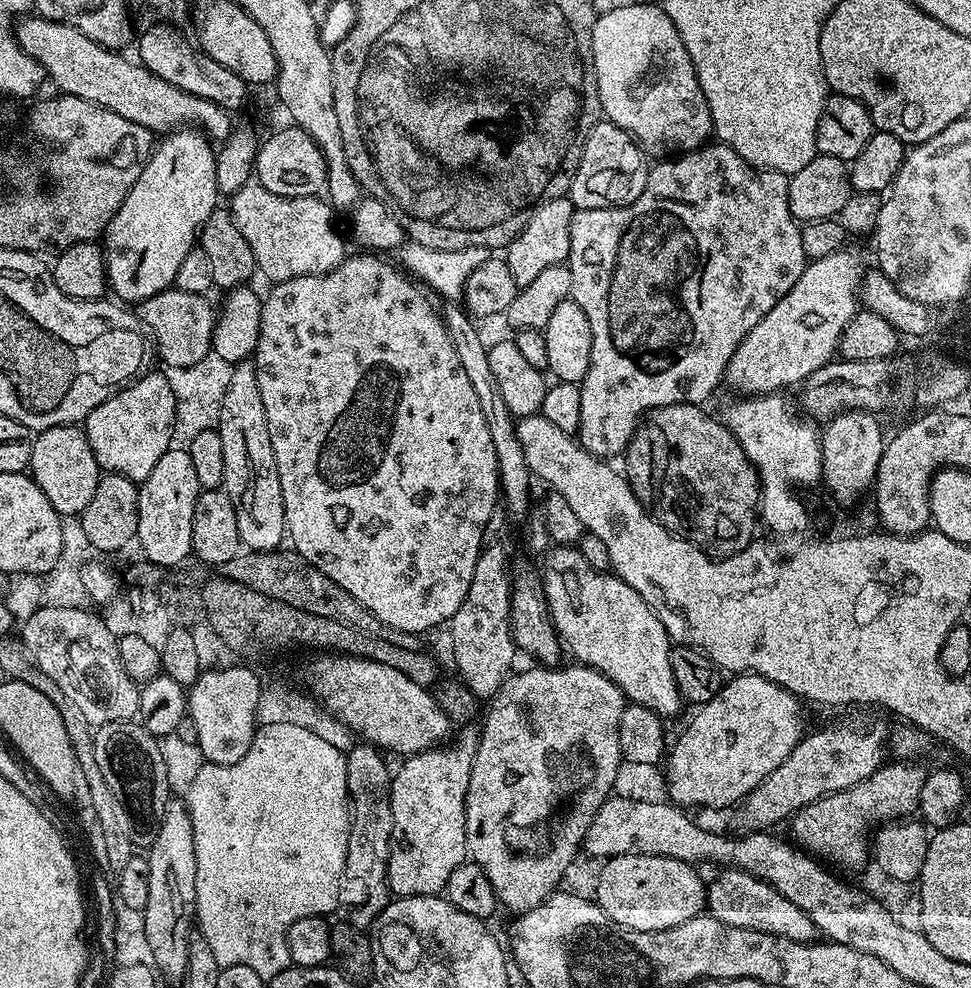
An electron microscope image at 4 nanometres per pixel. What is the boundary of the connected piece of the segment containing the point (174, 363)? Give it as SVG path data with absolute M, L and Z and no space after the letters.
M175 286L139 301L138 315L141 325L156 343L156 352L167 367L188 367L202 361L212 351L212 335L216 325L217 309L212 308L204 294L190 294Z

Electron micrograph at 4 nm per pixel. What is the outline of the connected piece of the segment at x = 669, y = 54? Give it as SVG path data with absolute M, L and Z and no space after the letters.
M620 4L609 12L601 11L596 18L596 25L592 31L592 61L596 71L596 85L600 99L600 111L612 124L626 130L638 141L641 148L651 150L657 148L660 154L692 152L694 149L709 143L713 135L710 108L706 106L706 96L702 94L702 86L698 86L698 74L694 74L694 62L690 62L690 54L686 46L682 46L682 38L678 38L678 30L674 30L674 22L664 13L663 7L656 4Z

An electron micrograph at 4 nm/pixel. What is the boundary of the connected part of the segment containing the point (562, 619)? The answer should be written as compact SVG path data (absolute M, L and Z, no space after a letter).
M576 546L549 547L543 553L542 559L546 611L556 626L556 634L560 637L563 647L567 651L569 648L579 663L606 674L606 678L613 680L631 703L653 708L661 718L678 715L682 701L678 686L674 682L673 645L662 622L651 606L640 597L638 590L634 590L611 571L596 572L594 566L590 566L590 562L582 558L580 549Z

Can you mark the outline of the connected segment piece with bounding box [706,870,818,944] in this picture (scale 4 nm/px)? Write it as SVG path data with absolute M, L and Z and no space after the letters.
M739 870L721 871L716 881L706 888L706 908L718 922L726 922L726 926L758 930L771 936L783 936L785 940L811 944L817 939L818 933L814 922L810 922L810 914L798 910L790 898L778 894L765 880L752 876L749 872Z

